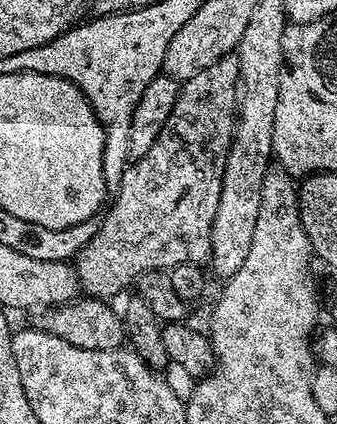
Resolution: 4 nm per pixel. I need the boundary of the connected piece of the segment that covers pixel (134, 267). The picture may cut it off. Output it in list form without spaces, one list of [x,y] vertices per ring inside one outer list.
[[[233,52],[181,83],[176,108],[172,108],[168,124],[160,128],[156,144],[126,167],[124,180],[120,180],[120,192],[112,195],[110,211],[102,214],[99,231],[73,259],[78,285],[89,297],[114,300],[121,290],[129,286],[131,289],[132,283],[149,270],[169,272],[180,264],[202,266],[209,263],[212,220],[216,220],[216,207],[220,205],[224,164],[234,139],[234,123],[238,121],[239,80],[240,64],[237,53]]]

